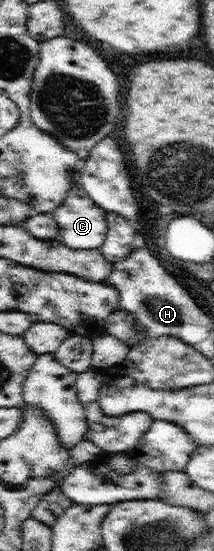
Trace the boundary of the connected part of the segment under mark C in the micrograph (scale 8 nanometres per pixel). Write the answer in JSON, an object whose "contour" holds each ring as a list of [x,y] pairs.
{"contour":[[[83,185],[69,193],[65,206],[54,212],[61,228],[61,241],[72,249],[97,250],[108,242],[108,212],[96,203]]]}

